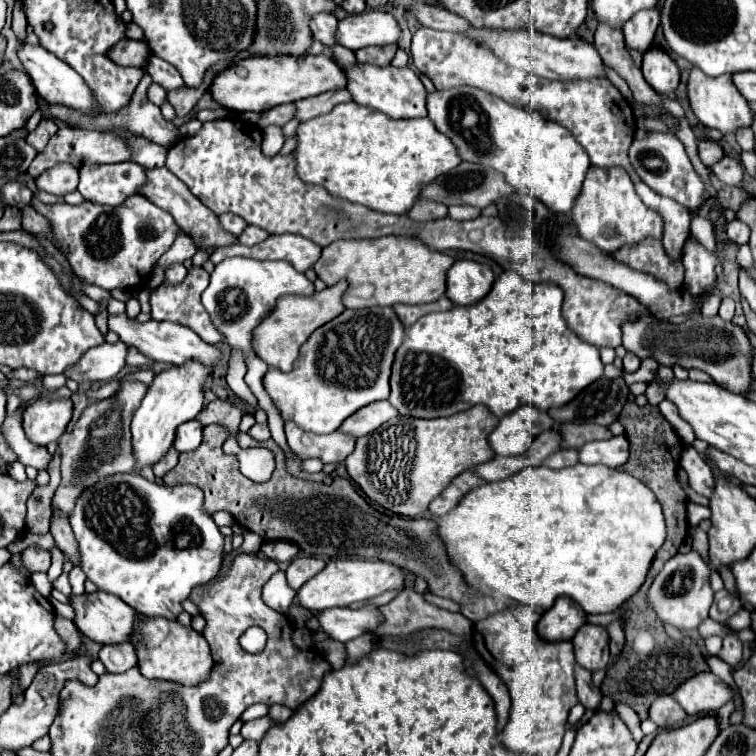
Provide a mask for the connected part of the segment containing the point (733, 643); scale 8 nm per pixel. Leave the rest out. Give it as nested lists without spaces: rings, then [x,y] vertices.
[[[730,630],[726,636],[724,636],[724,646],[722,650],[718,652],[718,658],[722,658],[724,662],[728,662],[730,666],[736,666],[742,658],[742,642],[740,638],[734,634],[734,630]]]

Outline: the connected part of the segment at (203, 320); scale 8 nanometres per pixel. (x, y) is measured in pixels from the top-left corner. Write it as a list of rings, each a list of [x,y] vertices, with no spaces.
[[[192,268],[192,270],[188,272],[188,276],[184,278],[184,282],[176,284],[176,286],[156,288],[156,290],[150,294],[152,318],[154,318],[154,320],[170,320],[170,322],[188,326],[188,328],[192,328],[204,342],[218,344],[218,342],[222,340],[222,336],[218,334],[218,330],[214,328],[214,324],[210,322],[208,312],[206,312],[206,310],[202,308],[202,304],[200,304],[200,294],[206,290],[208,280],[210,280],[210,274],[208,274],[204,268]]]

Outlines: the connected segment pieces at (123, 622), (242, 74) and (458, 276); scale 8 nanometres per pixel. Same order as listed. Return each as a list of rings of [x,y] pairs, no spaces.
[[[94,592],[84,596],[72,596],[72,608],[76,610],[74,624],[78,630],[88,636],[90,640],[98,644],[122,644],[130,640],[130,634],[138,622],[138,614],[116,596],[110,596],[106,592]]]
[[[306,54],[306,56],[250,56],[244,60],[234,62],[232,68],[226,68],[226,72],[222,72],[218,78],[214,78],[212,82],[212,98],[222,104],[224,108],[230,110],[238,110],[238,112],[264,112],[272,106],[278,104],[286,104],[286,102],[296,102],[308,96],[316,96],[322,92],[330,92],[330,90],[342,90],[348,86],[348,78],[344,74],[344,68],[340,68],[332,58],[324,56],[324,54]]]
[[[456,260],[448,270],[446,280],[446,296],[460,306],[476,304],[490,292],[494,284],[494,272],[486,264],[478,264],[472,260]]]

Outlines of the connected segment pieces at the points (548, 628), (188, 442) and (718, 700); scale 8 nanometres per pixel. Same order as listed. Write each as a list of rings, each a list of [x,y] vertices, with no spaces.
[[[560,596],[554,602],[554,606],[544,612],[536,630],[544,640],[562,642],[562,640],[572,640],[574,632],[584,622],[586,622],[586,612],[582,612],[582,608],[568,596]]]
[[[190,420],[178,426],[174,448],[178,452],[192,452],[202,444],[202,430],[204,426],[198,420]]]
[[[700,672],[674,690],[674,700],[688,714],[714,714],[730,698],[730,688],[712,672]]]

